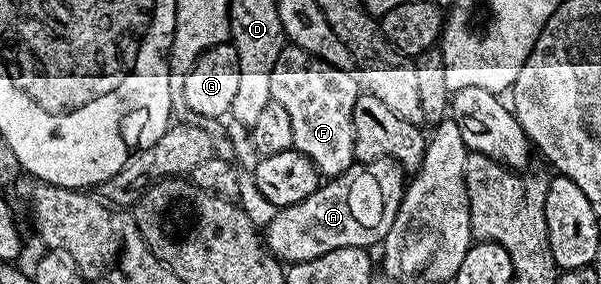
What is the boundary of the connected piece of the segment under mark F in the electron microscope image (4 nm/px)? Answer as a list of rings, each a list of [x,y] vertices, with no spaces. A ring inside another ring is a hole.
[[[288,44],[277,55],[269,75],[271,99],[281,103],[293,122],[293,147],[318,167],[324,178],[341,176],[356,164],[353,114],[361,90],[354,72],[338,69],[320,57]]]

